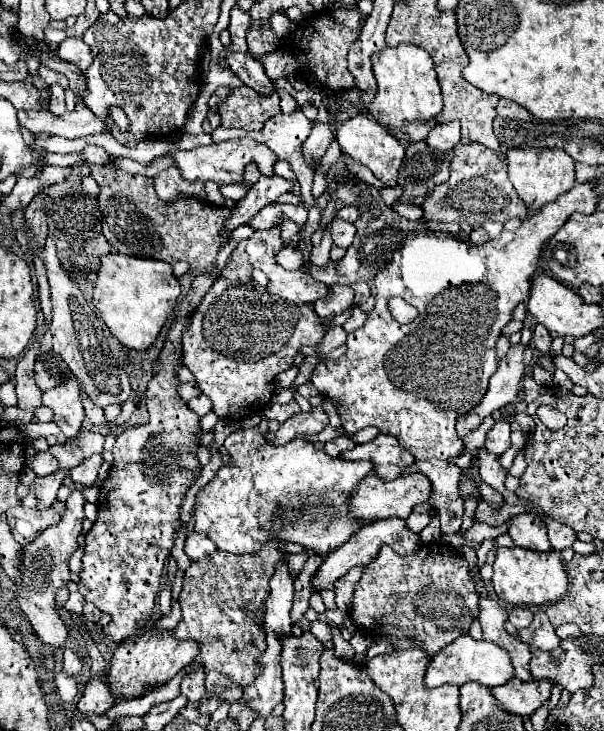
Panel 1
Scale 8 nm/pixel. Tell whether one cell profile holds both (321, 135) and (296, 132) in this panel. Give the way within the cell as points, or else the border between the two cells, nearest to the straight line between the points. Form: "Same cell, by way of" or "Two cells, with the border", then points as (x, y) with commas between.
Two cells, with the border (314, 123), (310, 136), (302, 145), (302, 155), (307, 166), (315, 170)

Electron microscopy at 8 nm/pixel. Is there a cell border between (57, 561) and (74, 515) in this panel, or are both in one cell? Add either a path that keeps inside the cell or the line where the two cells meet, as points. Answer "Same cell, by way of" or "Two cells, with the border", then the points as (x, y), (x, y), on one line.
Same cell, by way of (65, 538)

